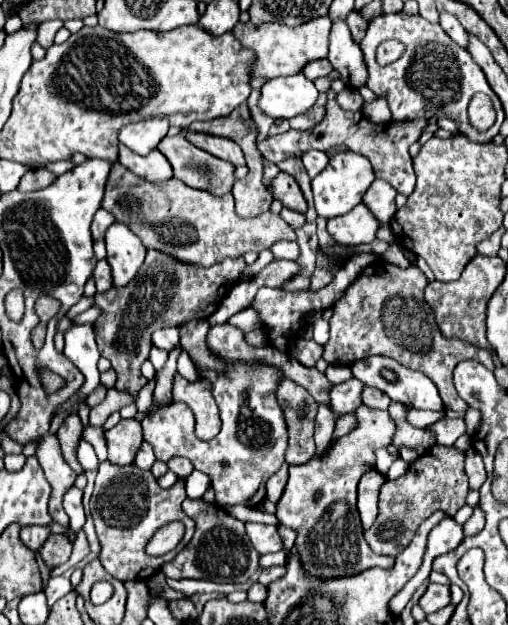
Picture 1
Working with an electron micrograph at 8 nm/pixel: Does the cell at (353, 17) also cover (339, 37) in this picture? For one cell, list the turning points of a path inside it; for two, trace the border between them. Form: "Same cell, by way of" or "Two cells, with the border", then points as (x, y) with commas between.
Two cells, with the border (345, 19), (345, 23), (348, 25), (349, 31), (351, 32), (352, 40), (358, 43)

